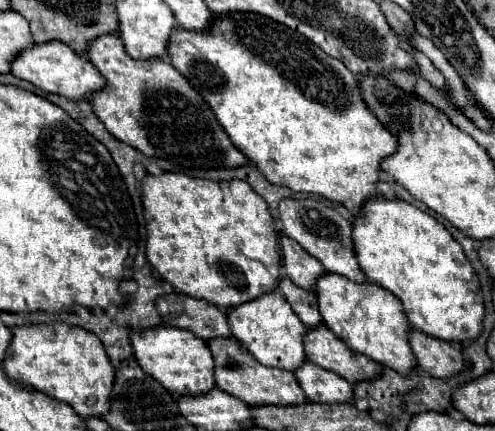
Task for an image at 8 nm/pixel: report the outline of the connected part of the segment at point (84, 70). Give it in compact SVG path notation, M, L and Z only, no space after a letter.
M52 42L52 44L36 44L32 50L26 50L24 54L20 54L20 58L16 58L16 62L12 62L12 74L32 82L36 88L50 92L50 94L60 94L68 100L88 100L94 92L100 92L106 88L106 78L96 70L96 66L84 58L78 56L72 48L60 44L60 42Z

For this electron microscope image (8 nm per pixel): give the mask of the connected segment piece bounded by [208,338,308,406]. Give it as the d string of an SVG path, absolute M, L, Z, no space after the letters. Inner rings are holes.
M214 338L208 342L216 362L216 386L250 406L292 406L304 404L308 398L300 388L296 376L288 370L260 364L236 338Z

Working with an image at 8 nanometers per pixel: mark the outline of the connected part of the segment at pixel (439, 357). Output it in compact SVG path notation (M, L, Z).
M410 332L410 346L418 358L418 366L434 378L452 378L464 370L462 350L450 342L432 338L424 332Z

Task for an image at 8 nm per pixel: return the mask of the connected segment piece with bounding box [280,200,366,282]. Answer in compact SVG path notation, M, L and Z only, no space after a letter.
M282 200L280 202L280 222L288 238L296 240L308 254L318 258L324 268L332 274L350 278L352 282L366 282L366 276L356 260L352 242L352 220L342 216L338 210L318 202L318 200Z

